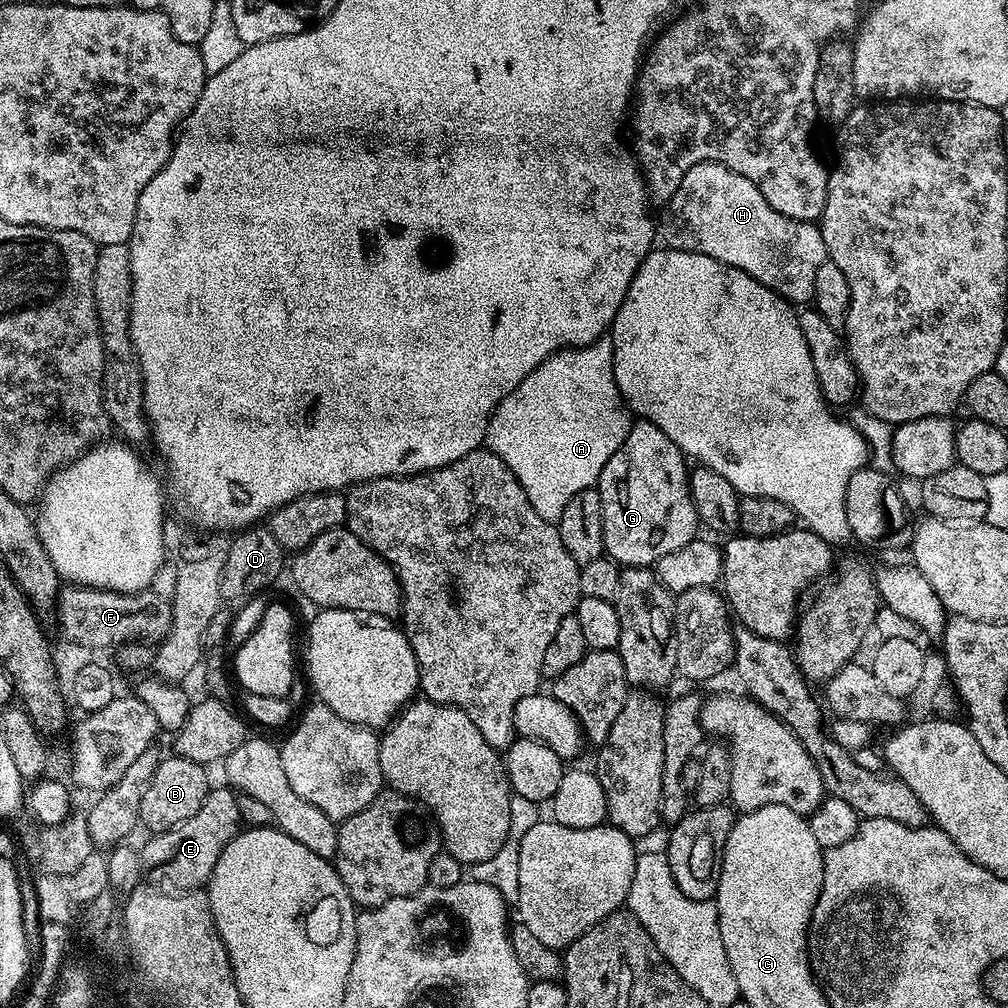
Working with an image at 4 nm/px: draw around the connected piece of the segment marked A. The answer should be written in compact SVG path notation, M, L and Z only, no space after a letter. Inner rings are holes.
M601 338L582 348L565 348L542 361L492 412L488 420L486 447L498 454L518 478L530 498L532 509L544 520L559 521L566 502L578 490L593 487L602 474L602 466L622 446L630 427L630 409L621 396L612 365L611 339Z

